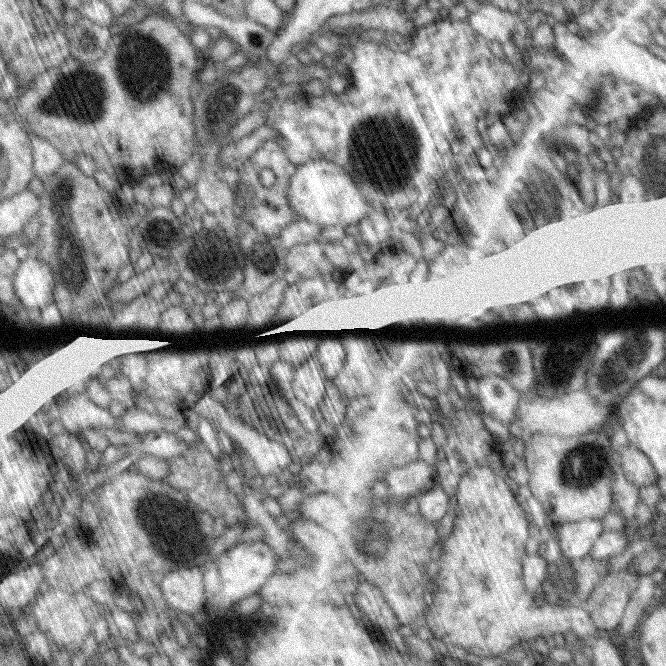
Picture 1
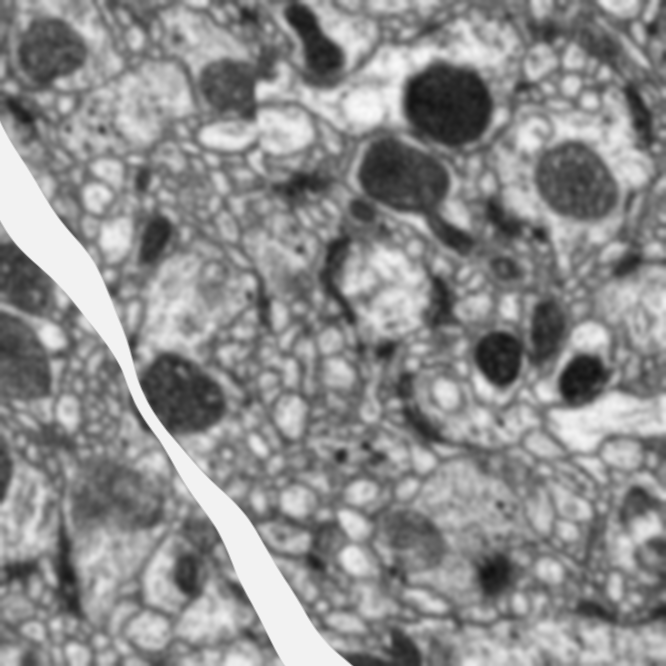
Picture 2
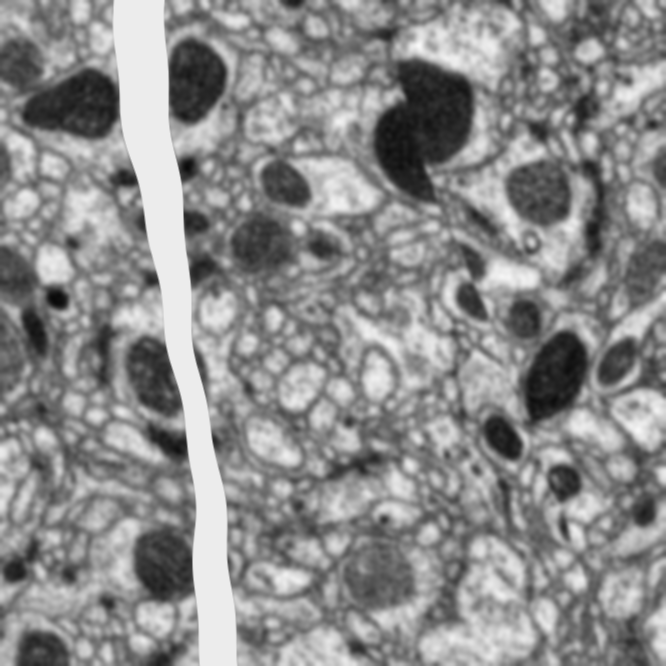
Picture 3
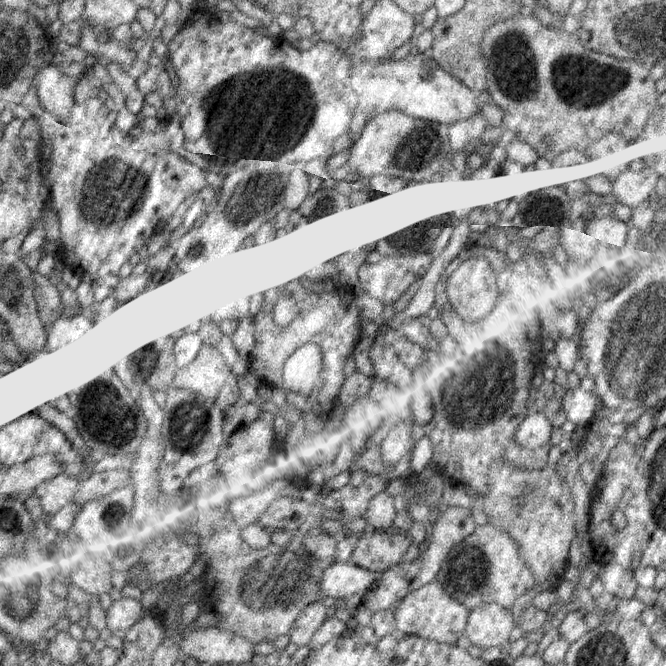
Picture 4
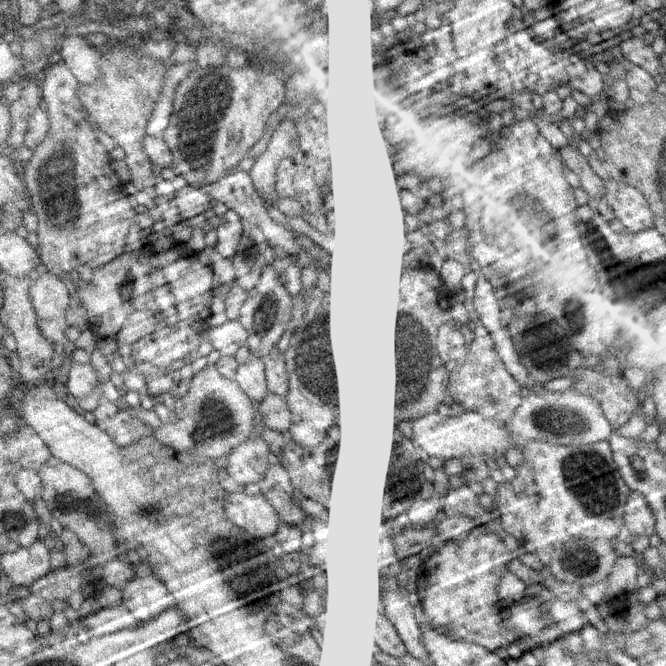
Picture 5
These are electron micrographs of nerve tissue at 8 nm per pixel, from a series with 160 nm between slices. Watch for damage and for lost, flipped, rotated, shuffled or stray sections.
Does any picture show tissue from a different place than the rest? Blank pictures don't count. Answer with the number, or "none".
none

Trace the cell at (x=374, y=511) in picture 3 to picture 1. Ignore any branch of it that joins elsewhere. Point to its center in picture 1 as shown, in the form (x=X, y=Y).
(x=409, y=482)

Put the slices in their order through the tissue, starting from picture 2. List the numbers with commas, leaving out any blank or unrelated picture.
2, 4, 3, 1, 5

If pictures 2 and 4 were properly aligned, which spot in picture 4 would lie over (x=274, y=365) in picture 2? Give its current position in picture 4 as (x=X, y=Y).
(x=412, y=367)

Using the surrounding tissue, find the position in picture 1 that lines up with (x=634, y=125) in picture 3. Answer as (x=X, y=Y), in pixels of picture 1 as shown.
(x=632, y=128)

